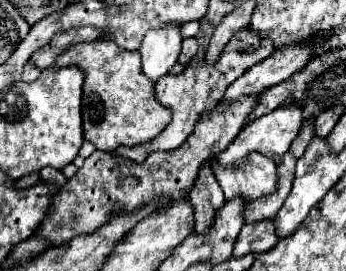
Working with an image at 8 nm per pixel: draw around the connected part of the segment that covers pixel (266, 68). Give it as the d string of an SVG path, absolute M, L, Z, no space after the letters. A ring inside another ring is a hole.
M294 45L288 49L280 49L280 53L272 53L272 57L252 65L238 77L224 93L222 101L238 101L244 95L258 95L272 85L292 77L310 61L310 47L308 45Z

